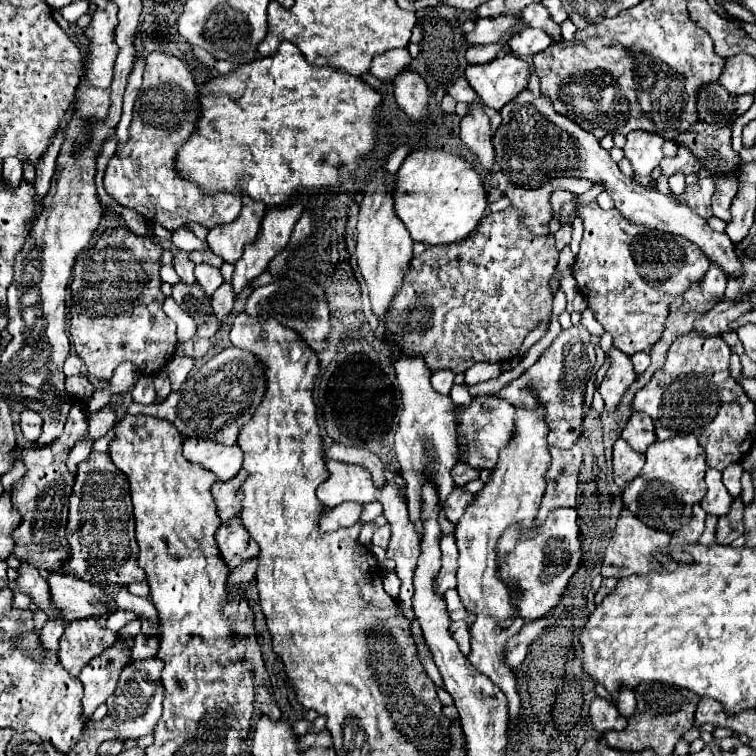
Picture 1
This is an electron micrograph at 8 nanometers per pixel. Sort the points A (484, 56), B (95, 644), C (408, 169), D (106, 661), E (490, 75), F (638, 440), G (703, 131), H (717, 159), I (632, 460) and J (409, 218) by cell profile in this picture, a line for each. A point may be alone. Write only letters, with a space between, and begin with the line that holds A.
A
B
C J
D
E
F
G H
I

